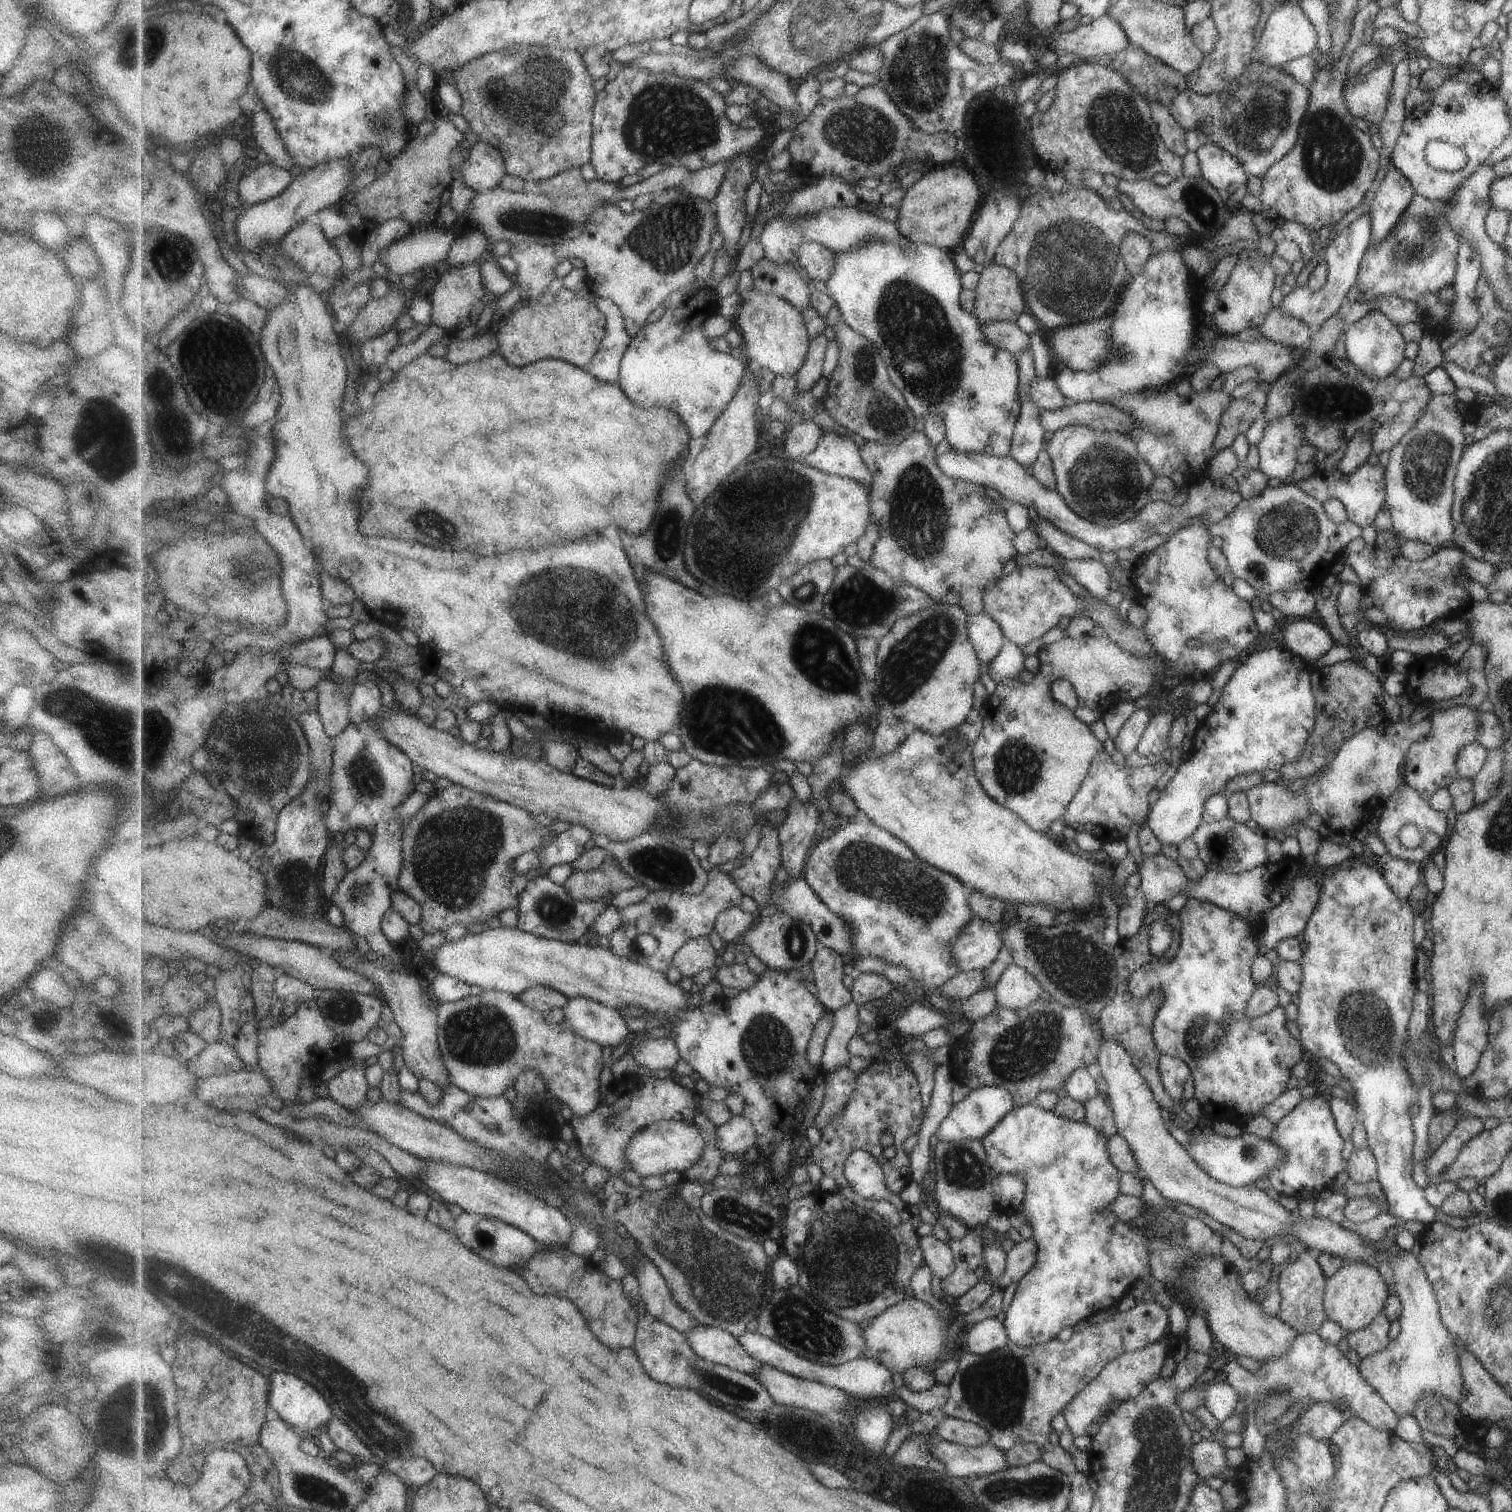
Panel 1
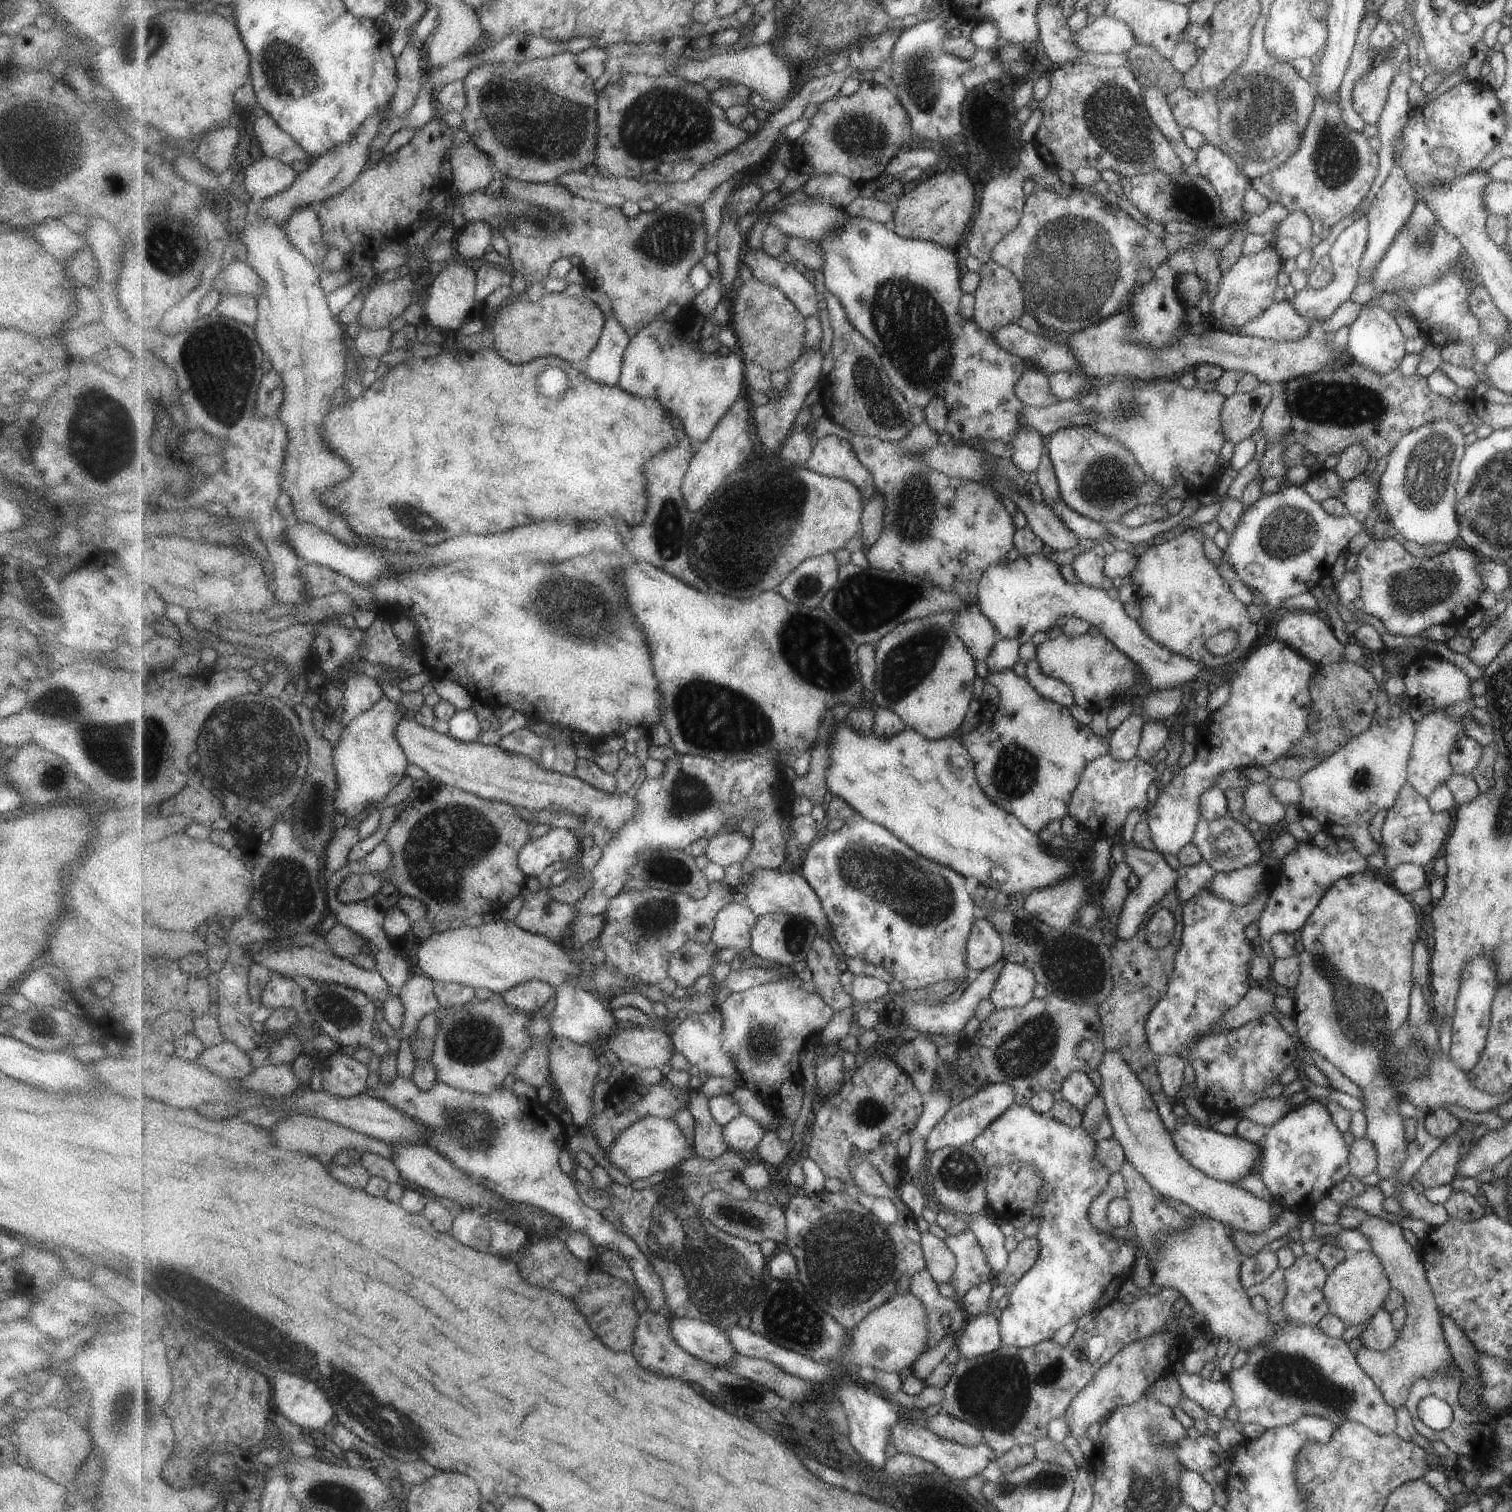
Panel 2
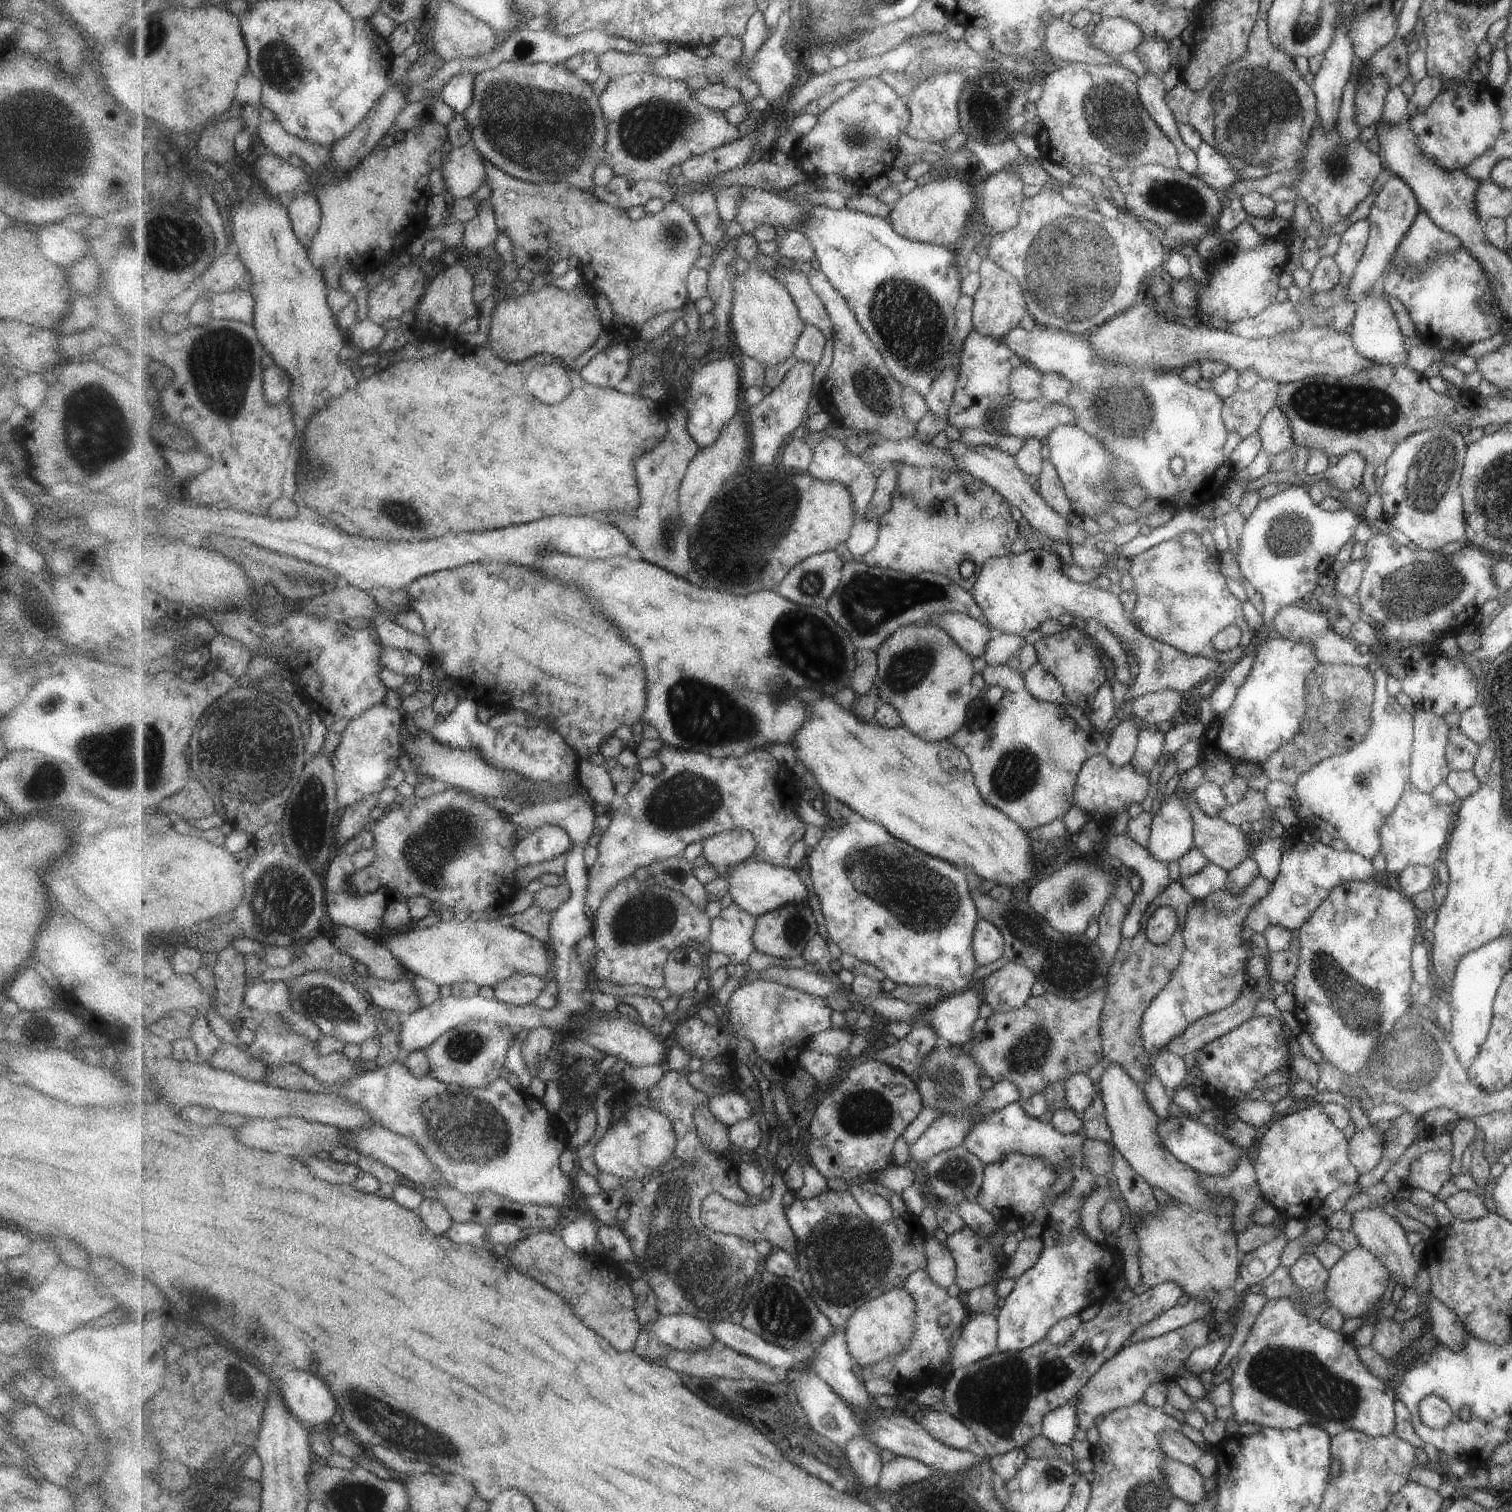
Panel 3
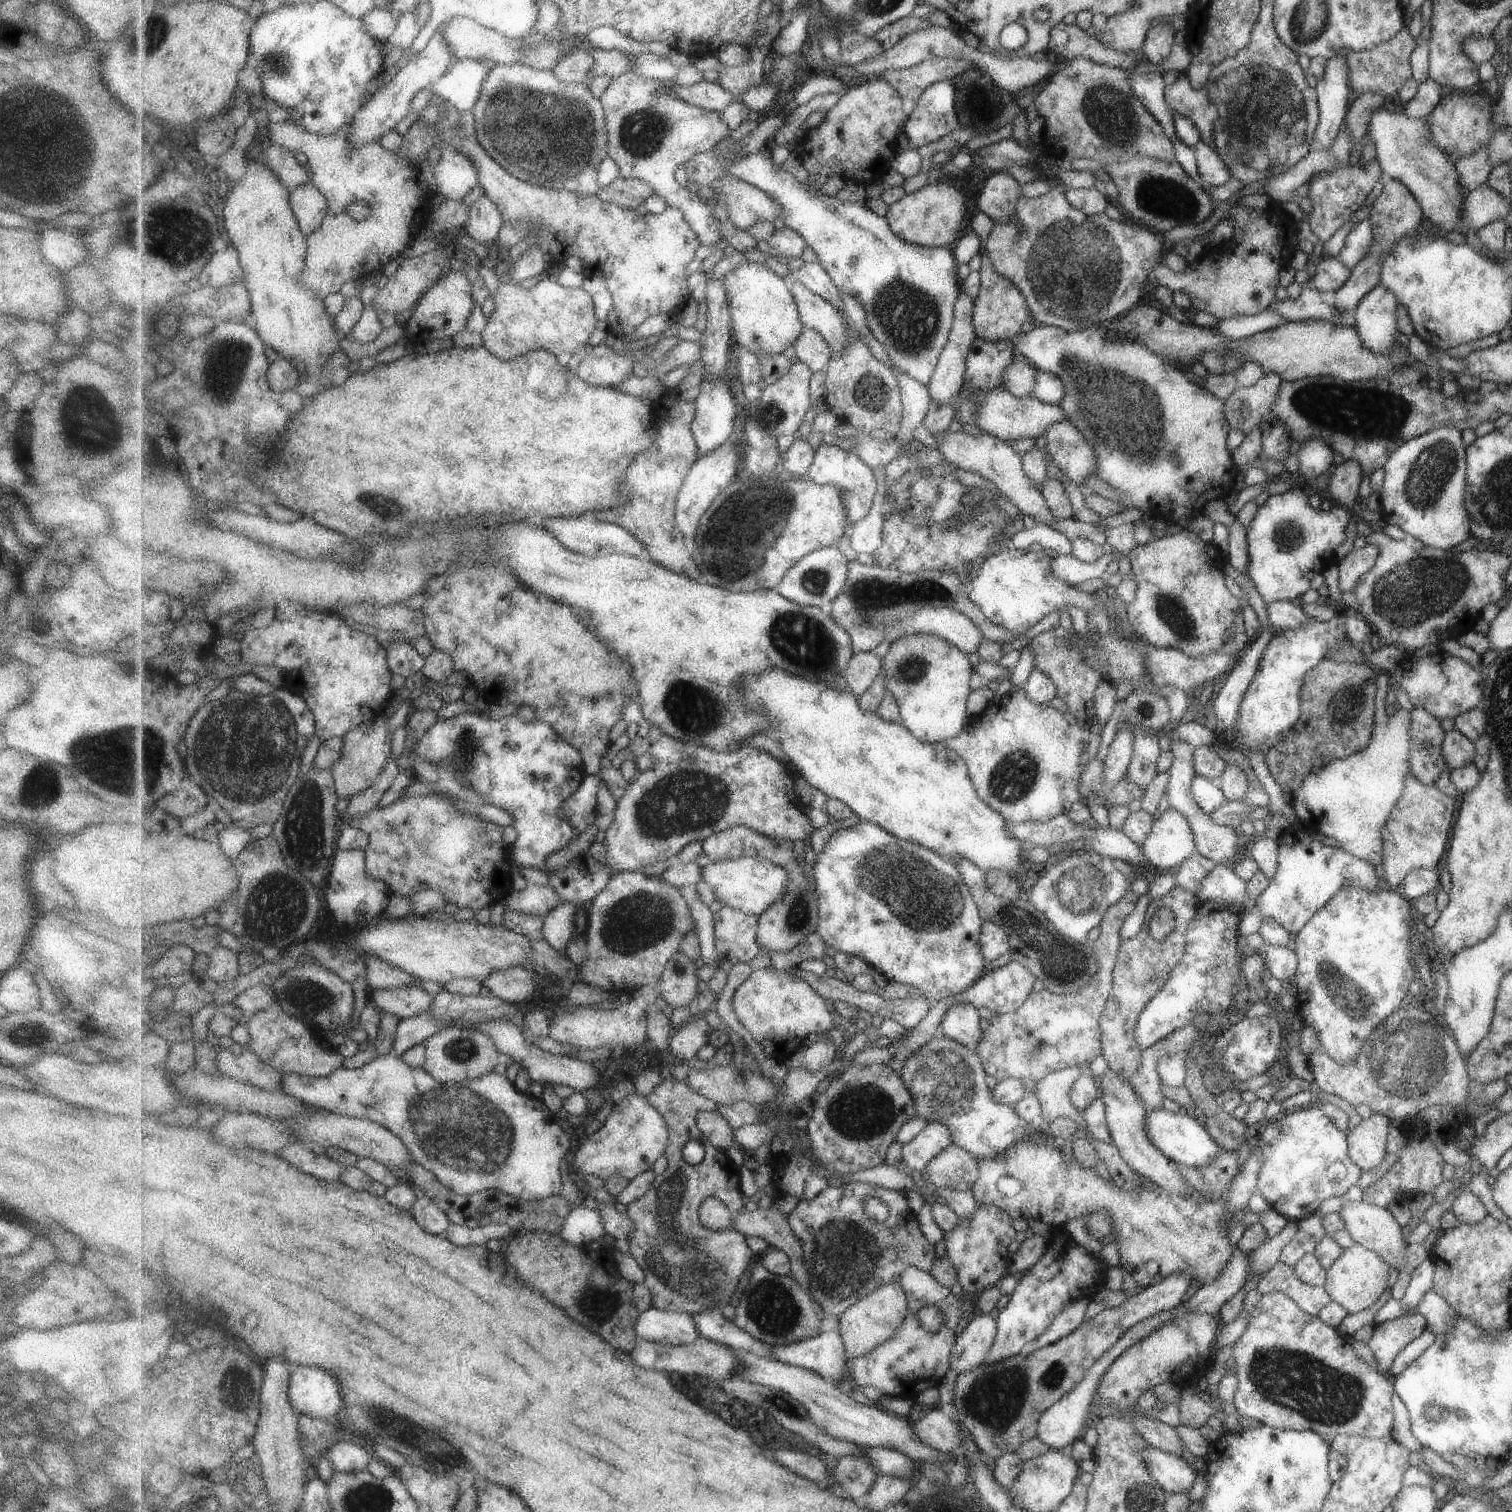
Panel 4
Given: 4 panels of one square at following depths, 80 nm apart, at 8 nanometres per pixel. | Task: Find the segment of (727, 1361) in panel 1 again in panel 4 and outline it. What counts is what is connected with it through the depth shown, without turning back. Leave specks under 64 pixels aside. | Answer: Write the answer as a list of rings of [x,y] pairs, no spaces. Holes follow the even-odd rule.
[[[655,1306],[640,1312],[635,1332],[639,1339],[673,1345],[689,1344],[701,1337],[693,1315],[660,1310]]]

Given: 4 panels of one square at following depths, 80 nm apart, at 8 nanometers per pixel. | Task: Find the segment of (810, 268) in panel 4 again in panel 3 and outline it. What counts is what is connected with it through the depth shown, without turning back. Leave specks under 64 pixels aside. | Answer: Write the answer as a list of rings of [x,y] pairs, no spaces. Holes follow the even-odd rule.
[[[811,268],[805,276],[811,283],[811,288],[824,301],[835,326],[834,359],[816,395],[822,411],[830,415],[832,423],[855,428],[861,434],[877,432],[885,439],[892,440],[913,437],[917,425],[909,422],[905,416],[901,400],[901,382],[893,378],[885,358],[859,324],[848,301],[837,292],[822,269]]]

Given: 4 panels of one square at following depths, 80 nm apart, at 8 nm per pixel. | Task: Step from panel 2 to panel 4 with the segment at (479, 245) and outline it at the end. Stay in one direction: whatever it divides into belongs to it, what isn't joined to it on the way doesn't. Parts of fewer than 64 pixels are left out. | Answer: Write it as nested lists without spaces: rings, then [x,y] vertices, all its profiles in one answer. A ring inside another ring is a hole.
[[[484,194],[470,206],[470,218],[464,231],[476,244],[488,246],[497,241],[505,222],[504,213],[497,202]]]

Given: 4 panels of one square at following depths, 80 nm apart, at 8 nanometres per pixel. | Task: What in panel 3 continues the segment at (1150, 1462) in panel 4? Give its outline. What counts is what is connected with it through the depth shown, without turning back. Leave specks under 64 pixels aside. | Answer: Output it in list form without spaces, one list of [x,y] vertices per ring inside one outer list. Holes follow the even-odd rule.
[[[1163,1456],[1159,1468],[1163,1472],[1165,1486],[1172,1497],[1191,1505],[1203,1500],[1206,1494],[1203,1492],[1203,1479],[1193,1467]]]

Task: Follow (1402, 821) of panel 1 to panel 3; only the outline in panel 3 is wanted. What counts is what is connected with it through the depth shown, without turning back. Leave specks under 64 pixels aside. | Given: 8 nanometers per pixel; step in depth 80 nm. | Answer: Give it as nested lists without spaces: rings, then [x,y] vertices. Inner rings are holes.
[[[1407,783],[1397,805],[1385,818],[1379,830],[1380,852],[1385,857],[1387,874],[1395,874],[1397,877],[1404,867],[1413,865],[1435,867],[1439,863],[1441,848],[1445,846],[1445,840],[1449,834],[1451,813],[1451,805],[1437,806],[1431,794],[1423,794],[1415,786]]]

